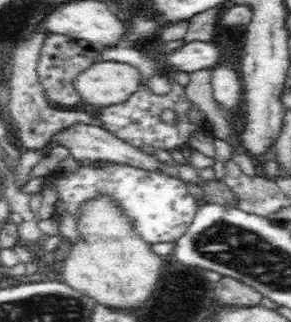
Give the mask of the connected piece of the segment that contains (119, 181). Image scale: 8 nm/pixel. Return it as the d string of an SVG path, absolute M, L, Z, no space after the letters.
M83 161L77 173L63 175L51 179L53 189L57 191L57 199L63 201L65 211L71 217L81 217L81 207L85 201L95 199L99 195L108 195L128 217L143 242L173 243L179 240L190 227L200 200L191 195L189 185L175 175L170 175L163 169L145 169L140 165L113 165L113 162L96 161L95 164Z

